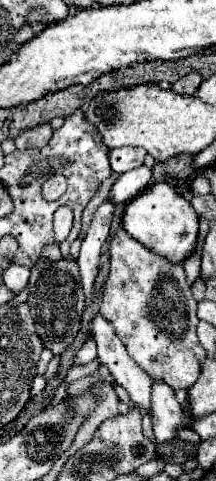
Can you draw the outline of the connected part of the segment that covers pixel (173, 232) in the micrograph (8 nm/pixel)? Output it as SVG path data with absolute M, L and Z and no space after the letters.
M158 181L128 201L122 213L122 229L150 251L182 263L196 247L198 213L168 181Z

